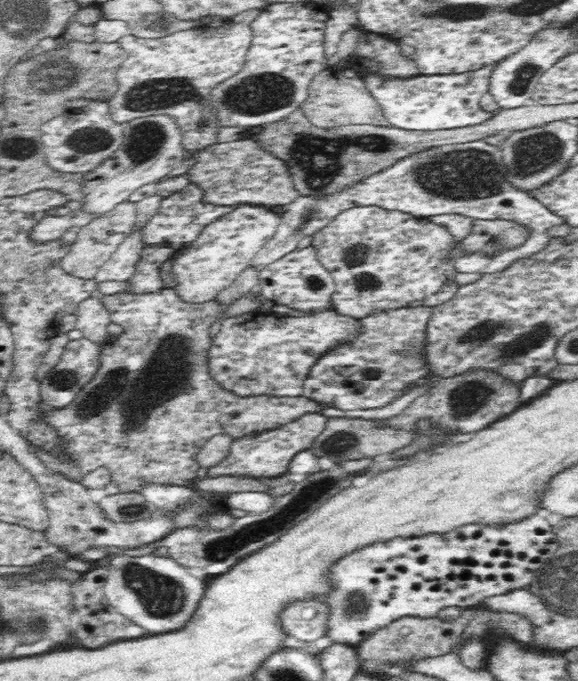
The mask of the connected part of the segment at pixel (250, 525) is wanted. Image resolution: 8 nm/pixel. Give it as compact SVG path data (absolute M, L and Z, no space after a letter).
M300 450L288 466L288 476L290 478L298 478L296 488L292 488L290 494L284 494L276 500L274 506L270 506L268 510L260 512L260 514L246 514L244 518L234 520L226 530L214 530L214 528L202 528L202 526L186 526L180 528L172 534L168 534L166 538L154 542L154 544L144 544L138 548L124 548L118 554L108 554L106 558L92 562L92 568L108 568L110 560L114 556L148 556L150 552L154 552L156 548L164 546L168 550L168 554L178 562L184 564L186 568L202 568L206 574L226 574L232 566L236 566L238 562L242 562L244 558L248 558L250 554L256 554L258 550L262 550L264 546L270 546L272 542L280 540L290 528L298 526L302 520L306 520L308 516L312 516L314 510L318 510L322 504L326 504L330 498L342 494L346 488L352 488L354 478L358 478L356 472L348 472L344 470L344 464L338 462L334 468L324 470L320 468L320 458L312 452L312 450Z

